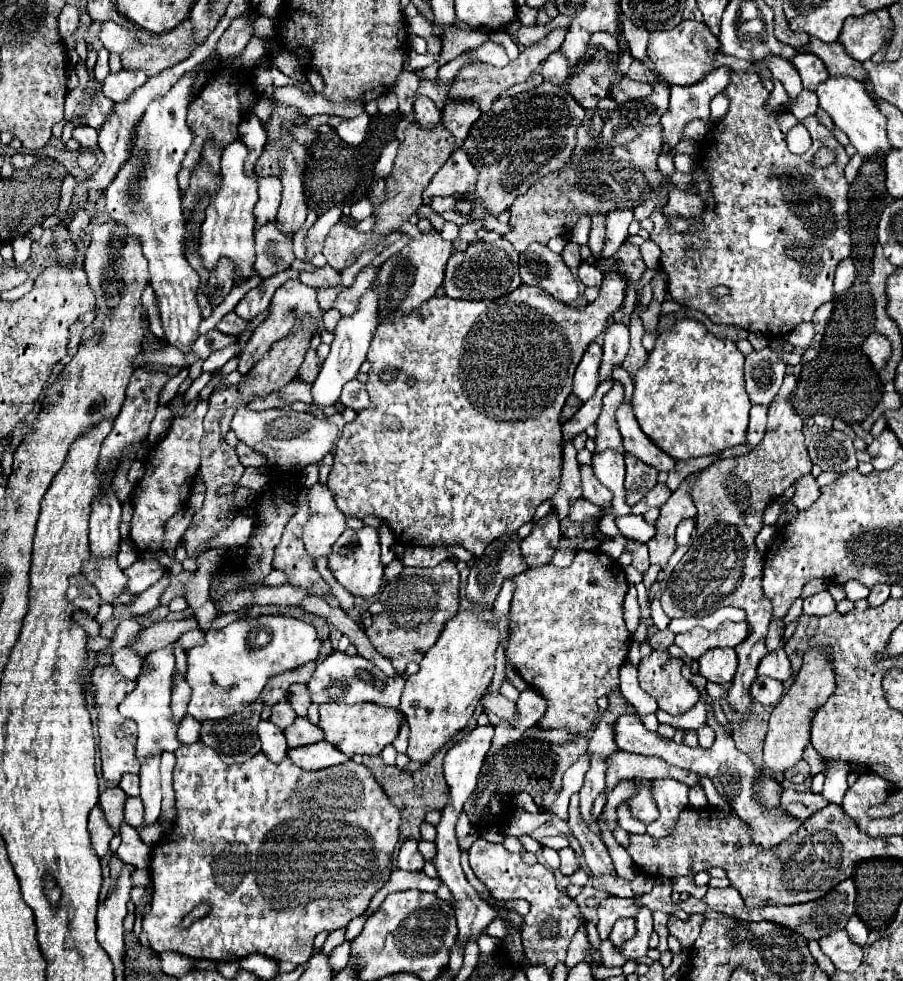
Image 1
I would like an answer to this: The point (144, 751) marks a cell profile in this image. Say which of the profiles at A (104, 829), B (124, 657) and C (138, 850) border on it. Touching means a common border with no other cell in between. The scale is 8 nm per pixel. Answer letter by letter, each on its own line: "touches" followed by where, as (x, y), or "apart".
A: apart
B: touches (141, 668)
C: apart

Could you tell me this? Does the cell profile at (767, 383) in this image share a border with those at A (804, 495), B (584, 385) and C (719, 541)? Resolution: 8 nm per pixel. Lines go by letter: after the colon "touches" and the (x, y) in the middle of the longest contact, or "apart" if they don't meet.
A: apart
B: apart
C: touches (778, 391)

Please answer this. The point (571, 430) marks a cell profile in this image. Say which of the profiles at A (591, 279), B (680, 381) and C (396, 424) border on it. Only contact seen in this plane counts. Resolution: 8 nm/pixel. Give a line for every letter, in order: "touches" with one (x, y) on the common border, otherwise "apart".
A: apart
B: apart
C: touches (561, 434)

